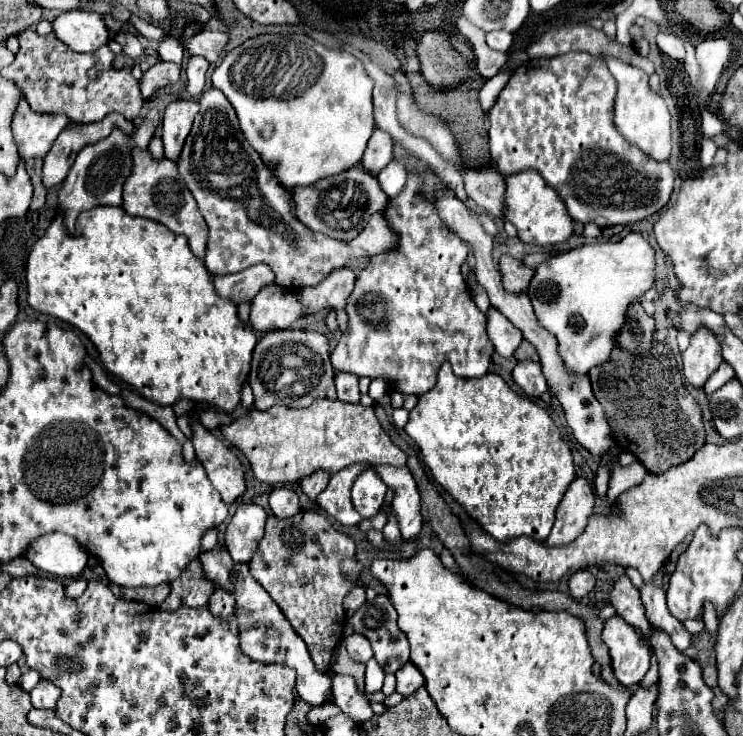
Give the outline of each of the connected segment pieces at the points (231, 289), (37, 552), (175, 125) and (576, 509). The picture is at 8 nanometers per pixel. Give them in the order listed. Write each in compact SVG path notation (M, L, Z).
M257 263L241 273L213 275L213 285L219 297L229 299L235 305L251 303L251 299L265 287L277 285L273 271L265 263Z
M63 533L41 537L29 547L25 557L43 573L59 579L77 579L87 567L89 559L85 549L77 541Z
M173 101L167 105L163 113L163 145L165 145L165 157L177 159L181 153L181 147L185 143L185 137L191 131L193 119L199 113L199 101Z
M575 477L563 495L563 501L557 507L555 525L545 545L571 543L585 529L587 519L593 513L593 505L595 495L591 483L585 477Z

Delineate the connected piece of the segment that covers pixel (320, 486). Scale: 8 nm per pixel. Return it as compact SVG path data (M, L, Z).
M323 471L313 473L311 477L301 479L301 481L299 481L299 485L301 485L303 493L305 493L309 499L317 499L317 495L319 495L321 491L325 491L325 489L327 489L327 485L329 485L329 475L327 475L327 473L323 473Z

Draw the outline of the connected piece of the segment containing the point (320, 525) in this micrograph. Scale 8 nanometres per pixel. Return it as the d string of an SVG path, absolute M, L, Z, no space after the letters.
M299 511L287 519L267 517L265 535L249 561L251 575L273 597L295 633L307 643L309 655L321 673L331 667L345 621L343 599L353 589L353 583L341 569L345 559L355 559L355 541L335 529L323 511Z

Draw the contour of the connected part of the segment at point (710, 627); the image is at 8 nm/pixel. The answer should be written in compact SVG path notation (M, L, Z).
M705 603L703 620L705 623L705 629L712 634L717 634L719 628L719 621L716 616L715 608L711 603Z

